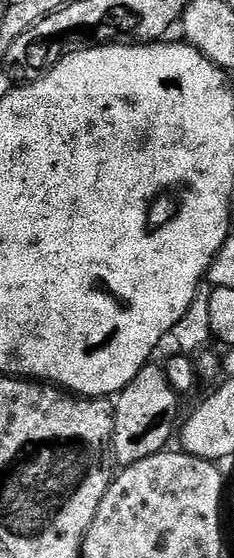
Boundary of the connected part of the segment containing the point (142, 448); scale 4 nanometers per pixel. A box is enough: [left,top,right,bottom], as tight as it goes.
[112,361,181,468]

